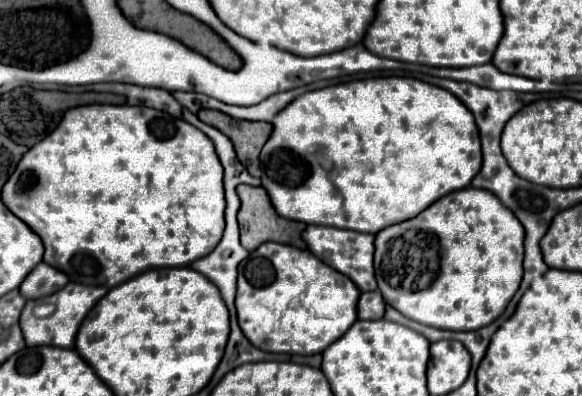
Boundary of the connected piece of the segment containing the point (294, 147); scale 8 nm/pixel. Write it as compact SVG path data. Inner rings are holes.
M399 76L367 78L367 80L351 80L347 84L329 86L323 90L305 92L303 96L295 98L291 102L291 106L281 110L281 114L277 114L277 118L273 120L273 134L269 136L269 140L261 152L261 168L263 168L261 182L263 182L265 190L269 192L273 208L277 210L279 216L283 216L287 220L305 222L305 224L321 224L321 226L375 234L375 232L383 230L385 226L391 226L391 224L417 216L419 212L423 212L429 204L433 204L441 196L469 186L471 178L481 168L481 144L479 144L479 132L477 132L473 114L469 114L469 110L457 98L453 98L451 92L431 86L427 82L415 80L415 78L399 78Z

